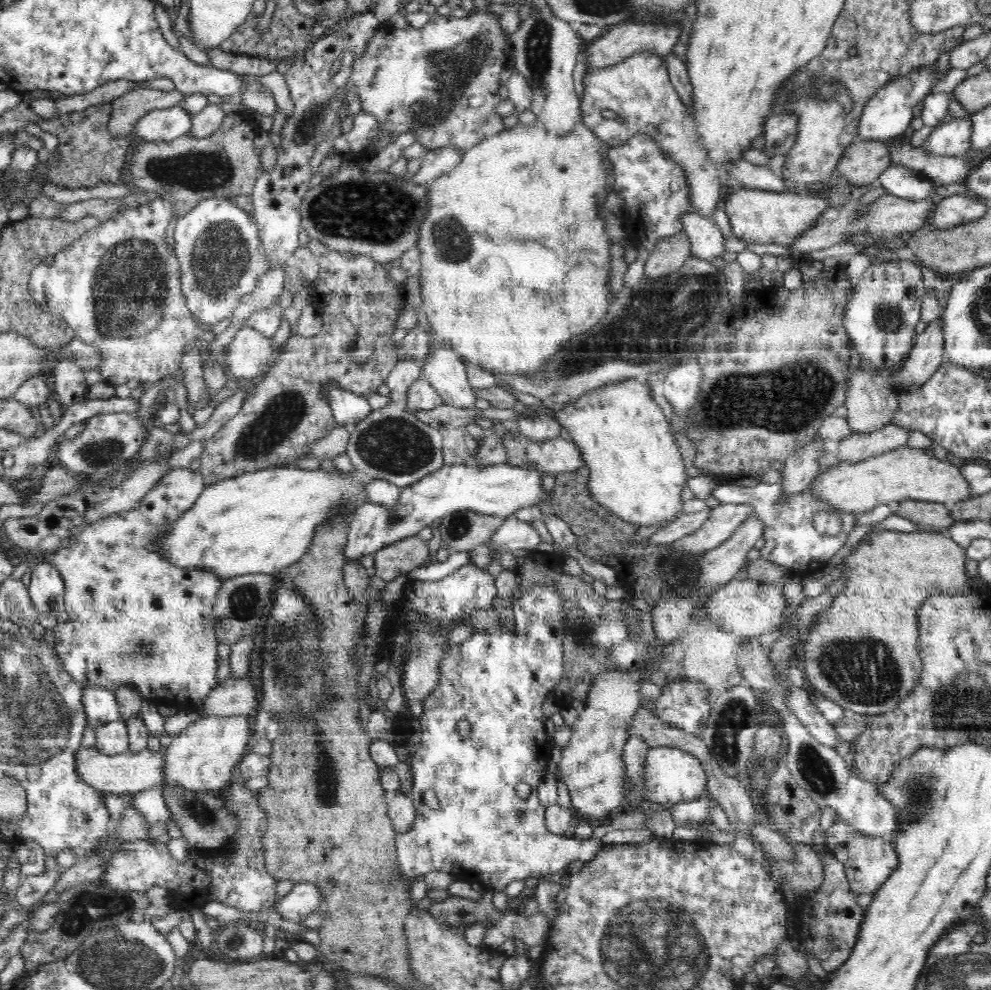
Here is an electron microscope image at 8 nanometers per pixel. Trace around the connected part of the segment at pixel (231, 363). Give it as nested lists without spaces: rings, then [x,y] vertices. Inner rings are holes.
[[[252,325],[242,327],[228,345],[228,356],[221,360],[229,377],[240,382],[257,381],[274,362],[272,337]]]

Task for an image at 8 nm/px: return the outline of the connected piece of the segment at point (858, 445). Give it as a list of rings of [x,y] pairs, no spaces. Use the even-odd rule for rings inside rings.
[[[893,423],[868,435],[853,432],[839,440],[836,458],[838,460],[860,461],[878,453],[906,447],[909,433],[907,428],[896,426]]]

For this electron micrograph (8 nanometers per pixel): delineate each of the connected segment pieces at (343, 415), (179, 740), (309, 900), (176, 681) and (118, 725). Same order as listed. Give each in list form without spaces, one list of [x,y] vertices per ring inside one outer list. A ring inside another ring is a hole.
[[[332,384],[328,388],[330,412],[338,425],[351,428],[371,412],[367,398],[352,391],[344,391]]]
[[[250,713],[200,716],[181,733],[172,737],[169,747],[165,749],[165,777],[161,786],[181,785],[182,788],[196,789],[198,792],[213,792],[223,785],[230,785],[239,762],[252,744],[251,718]]]
[[[295,883],[288,894],[277,896],[273,908],[282,918],[302,923],[304,918],[314,914],[318,904],[319,892],[314,883]]]
[[[172,469],[132,510],[121,512],[82,527],[64,548],[48,552],[44,563],[60,572],[65,585],[64,612],[68,622],[53,629],[55,651],[63,669],[86,689],[102,687],[112,693],[130,687],[143,699],[164,700],[179,711],[199,711],[210,692],[217,688],[218,649],[212,625],[213,606],[223,578],[213,570],[173,564],[163,553],[160,540],[197,502],[206,488],[199,471]]]
[[[122,719],[110,721],[95,729],[95,749],[102,754],[114,756],[122,754],[129,747],[129,734],[126,721]]]

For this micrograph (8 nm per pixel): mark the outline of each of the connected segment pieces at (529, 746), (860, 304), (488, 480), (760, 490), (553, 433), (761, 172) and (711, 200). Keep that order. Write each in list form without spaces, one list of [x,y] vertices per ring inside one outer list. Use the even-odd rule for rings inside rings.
[[[538,586],[534,591],[526,592],[519,599],[513,602],[514,610],[514,632],[510,634],[504,626],[491,625],[488,632],[474,632],[472,636],[466,638],[459,645],[450,646],[450,650],[444,651],[443,657],[438,665],[439,681],[438,686],[432,690],[432,693],[424,700],[424,712],[419,717],[421,724],[421,744],[411,760],[411,771],[413,776],[413,787],[410,795],[415,804],[415,820],[411,828],[406,833],[398,833],[395,839],[395,847],[398,851],[398,864],[401,872],[409,880],[416,880],[418,876],[426,876],[428,872],[447,872],[451,874],[453,880],[462,882],[480,883],[486,891],[492,894],[502,892],[506,885],[513,880],[524,880],[528,876],[532,878],[540,876],[552,877],[553,875],[562,875],[573,860],[589,861],[593,859],[598,851],[603,847],[603,842],[598,840],[578,840],[569,835],[552,834],[546,827],[544,818],[547,806],[540,802],[538,797],[538,784],[545,779],[547,775],[548,762],[550,762],[551,752],[553,750],[551,739],[546,736],[544,727],[545,717],[542,713],[542,703],[546,700],[548,694],[554,693],[560,684],[563,674],[563,635],[566,630],[566,615],[562,606],[562,599],[556,593],[554,587]],[[460,720],[468,720],[471,726],[471,735],[468,739],[462,741],[458,737],[456,724]],[[520,782],[530,784],[531,792],[527,798],[520,798],[516,793],[516,786]]]
[[[914,258],[871,264],[860,277],[843,308],[843,326],[852,348],[872,368],[896,366],[913,348],[914,328],[921,320],[923,296],[928,290],[922,280],[922,264]]]
[[[510,464],[444,465],[418,482],[401,487],[398,502],[393,507],[366,502],[354,512],[347,527],[347,542],[343,557],[348,563],[358,563],[366,554],[376,553],[392,543],[416,535],[422,528],[456,511],[476,511],[480,515],[512,517],[519,508],[536,506],[546,492],[542,490],[540,472],[536,469],[516,467]]]
[[[782,477],[774,484],[754,483],[751,487],[738,486],[732,482],[723,482],[712,492],[720,502],[726,504],[749,504],[754,509],[755,515],[764,523],[765,539],[764,548],[760,550],[760,558],[782,567],[789,577],[808,579],[809,576],[820,575],[831,558],[846,544],[850,532],[858,526],[856,520],[862,514],[838,513],[842,521],[842,532],[838,536],[824,536],[813,525],[813,515],[820,510],[830,511],[830,506],[815,500],[811,496],[810,485],[804,492],[793,494],[785,501],[780,499],[782,494]]]
[[[540,409],[542,415],[518,415],[518,432],[534,442],[544,442],[560,436],[562,425],[556,419],[547,416],[548,410]]]
[[[746,160],[734,164],[732,171],[728,171],[732,178],[740,180],[740,184],[747,189],[770,190],[772,192],[782,192],[788,187],[787,181],[774,175],[770,169],[759,167]]]
[[[652,49],[634,52],[622,61],[602,65],[602,70],[586,74],[584,100],[581,101],[583,123],[608,148],[622,145],[635,134],[646,134],[671,154],[684,168],[690,182],[690,197],[698,215],[710,217],[720,200],[718,171],[709,166],[704,145],[691,124],[687,107],[669,78],[665,59]]]

